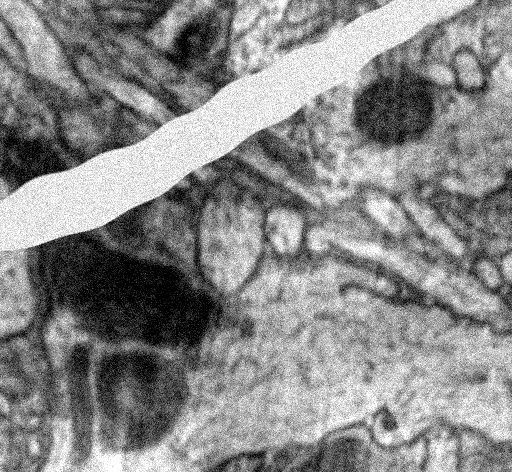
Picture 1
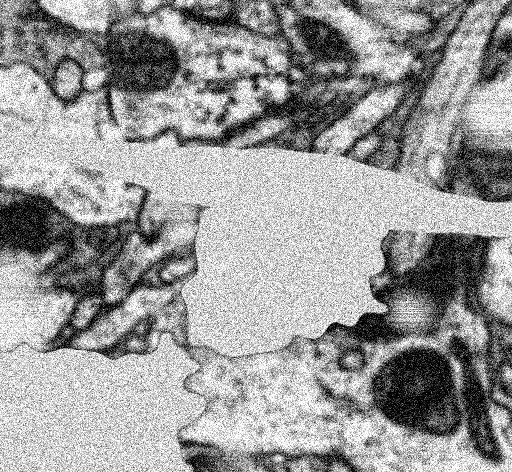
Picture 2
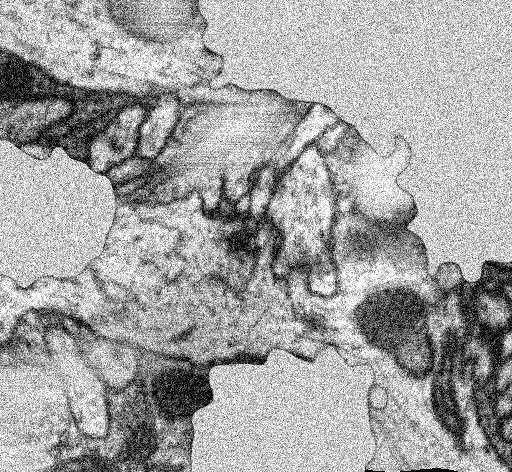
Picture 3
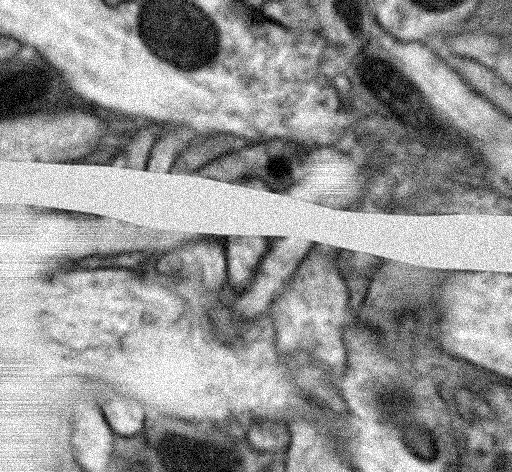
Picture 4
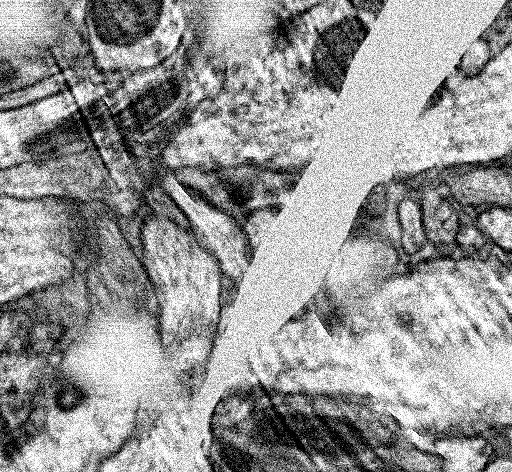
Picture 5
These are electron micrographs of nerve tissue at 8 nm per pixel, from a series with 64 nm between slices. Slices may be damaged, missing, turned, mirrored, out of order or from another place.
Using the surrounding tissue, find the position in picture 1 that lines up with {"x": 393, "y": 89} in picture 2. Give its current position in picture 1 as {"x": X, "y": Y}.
{"x": 117, "y": 84}

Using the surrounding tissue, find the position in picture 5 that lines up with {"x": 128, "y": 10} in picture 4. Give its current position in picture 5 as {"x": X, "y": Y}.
{"x": 454, "y": 76}

